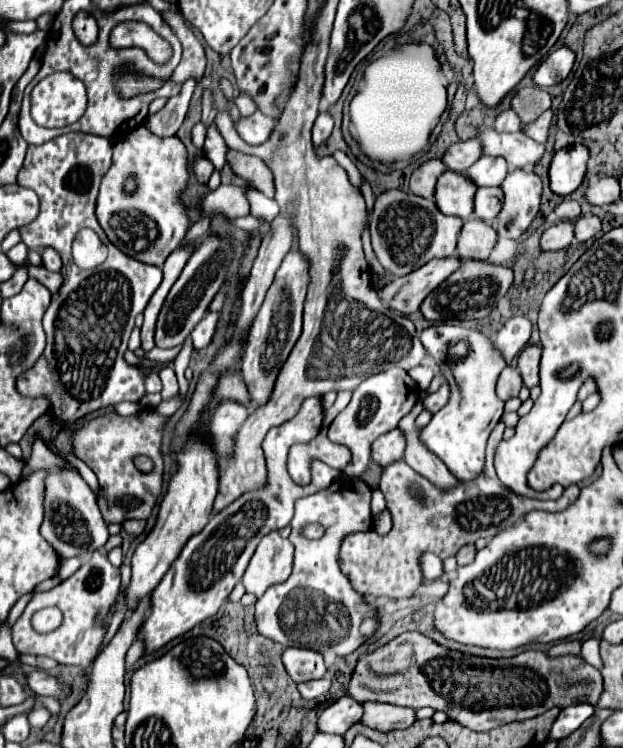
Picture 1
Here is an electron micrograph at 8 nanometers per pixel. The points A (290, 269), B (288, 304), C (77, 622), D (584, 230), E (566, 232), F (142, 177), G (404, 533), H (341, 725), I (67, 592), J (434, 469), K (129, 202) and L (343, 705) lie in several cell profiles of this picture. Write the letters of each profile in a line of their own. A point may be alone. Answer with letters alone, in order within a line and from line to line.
A B
C I
D
E
F K
G
H L
J

